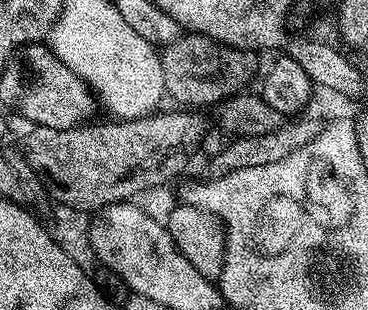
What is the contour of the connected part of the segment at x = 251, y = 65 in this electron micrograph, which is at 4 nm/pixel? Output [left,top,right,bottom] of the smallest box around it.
[161,32,259,107]

